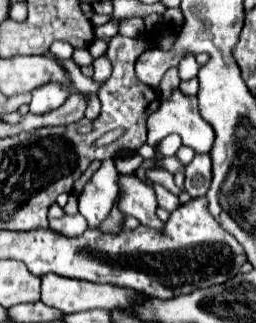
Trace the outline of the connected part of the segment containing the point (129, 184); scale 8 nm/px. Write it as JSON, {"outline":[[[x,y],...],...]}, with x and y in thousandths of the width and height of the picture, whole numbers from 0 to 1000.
{"outline":[[[477,539],[469,545],[469,594],[477,594],[469,650],[492,669],[523,669],[547,681],[547,693],[633,718],[633,681],[609,669],[602,588],[578,570],[547,563],[539,545]]]}

